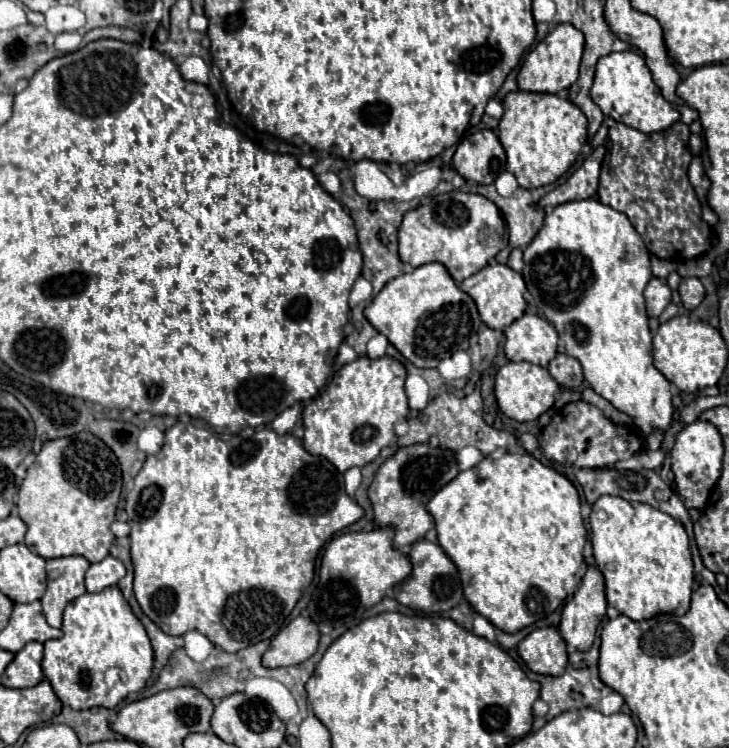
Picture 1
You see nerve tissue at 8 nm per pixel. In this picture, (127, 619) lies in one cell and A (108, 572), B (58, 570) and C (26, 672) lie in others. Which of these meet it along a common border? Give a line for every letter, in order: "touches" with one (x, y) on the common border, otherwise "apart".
A: touches (101, 590)
B: touches (65, 608)
C: touches (41, 661)

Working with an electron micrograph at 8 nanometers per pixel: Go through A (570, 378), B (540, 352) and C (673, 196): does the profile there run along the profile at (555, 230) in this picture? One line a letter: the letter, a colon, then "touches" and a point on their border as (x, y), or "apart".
A: touches (577, 361)
B: touches (553, 327)
C: touches (629, 221)

